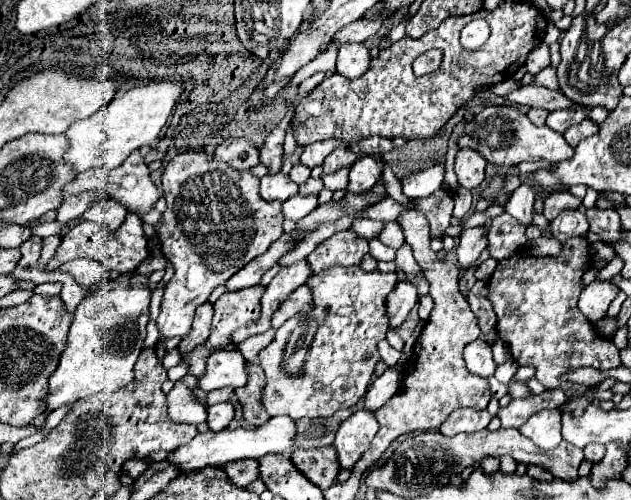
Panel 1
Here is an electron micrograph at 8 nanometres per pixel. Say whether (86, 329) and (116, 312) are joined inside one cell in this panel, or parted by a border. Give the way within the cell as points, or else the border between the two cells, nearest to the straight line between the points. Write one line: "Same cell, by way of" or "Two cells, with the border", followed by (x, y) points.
Same cell, by way of (100, 321)

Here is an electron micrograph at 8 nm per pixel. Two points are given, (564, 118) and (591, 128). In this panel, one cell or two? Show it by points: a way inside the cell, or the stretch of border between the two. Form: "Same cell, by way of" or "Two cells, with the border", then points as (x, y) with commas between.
Two cells, with the border (563, 134), (564, 131), (566, 131), (566, 129), (569, 129), (571, 126), (581, 123), (582, 121), (584, 121), (584, 119), (587, 118)

